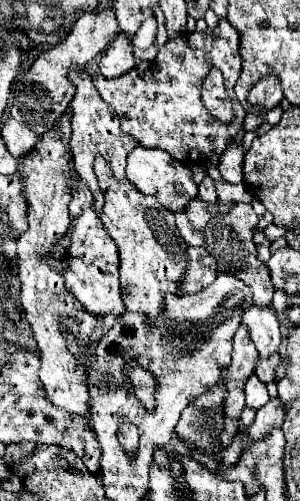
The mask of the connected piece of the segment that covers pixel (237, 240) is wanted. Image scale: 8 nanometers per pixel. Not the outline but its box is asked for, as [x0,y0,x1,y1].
[205,203,273,307]

